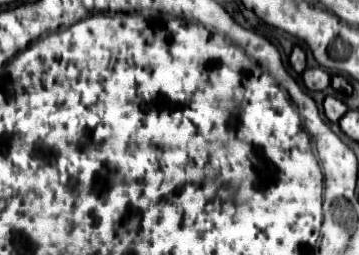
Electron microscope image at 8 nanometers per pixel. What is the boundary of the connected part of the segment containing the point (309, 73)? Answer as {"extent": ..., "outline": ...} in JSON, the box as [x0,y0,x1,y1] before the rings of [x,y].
{"extent":[301,67,331,91],"outline":[[[321,67],[305,69],[305,73],[301,77],[303,77],[303,83],[309,91],[323,91],[331,83],[331,75]]]}

